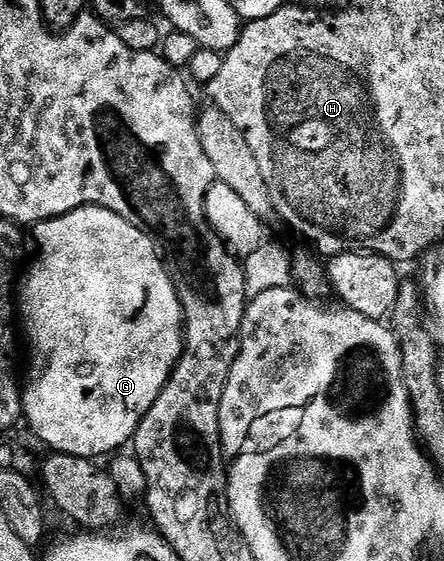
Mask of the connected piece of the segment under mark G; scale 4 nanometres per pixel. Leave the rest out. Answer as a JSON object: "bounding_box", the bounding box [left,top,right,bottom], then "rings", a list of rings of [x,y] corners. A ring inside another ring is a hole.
{"bounding_box":[18,205,184,459],"rings":[[[84,205],[81,209],[75,209],[70,211],[66,215],[61,217],[55,217],[49,221],[40,221],[34,227],[34,233],[36,233],[36,258],[32,261],[32,266],[28,269],[28,274],[23,277],[18,285],[18,321],[22,326],[24,324],[24,333],[22,329],[22,337],[28,340],[28,349],[32,352],[32,362],[28,365],[28,385],[23,386],[22,396],[24,398],[24,412],[22,414],[23,420],[28,421],[30,428],[36,432],[36,437],[44,445],[49,445],[49,450],[55,451],[57,453],[65,453],[66,455],[74,455],[75,457],[87,457],[89,459],[100,459],[103,453],[115,454],[117,451],[115,449],[120,449],[124,444],[131,442],[136,436],[138,427],[142,423],[142,419],[146,415],[146,411],[150,411],[150,407],[154,407],[154,399],[158,399],[158,395],[162,391],[162,387],[166,387],[166,383],[170,379],[170,375],[174,371],[174,367],[180,362],[180,356],[184,354],[184,312],[182,311],[182,303],[178,299],[178,291],[174,287],[172,282],[172,276],[168,274],[168,269],[164,265],[164,258],[158,252],[158,246],[149,237],[147,233],[144,233],[138,227],[134,227],[134,223],[126,223],[126,219],[122,219],[122,215],[118,215],[114,211],[102,208],[101,205]]]}

